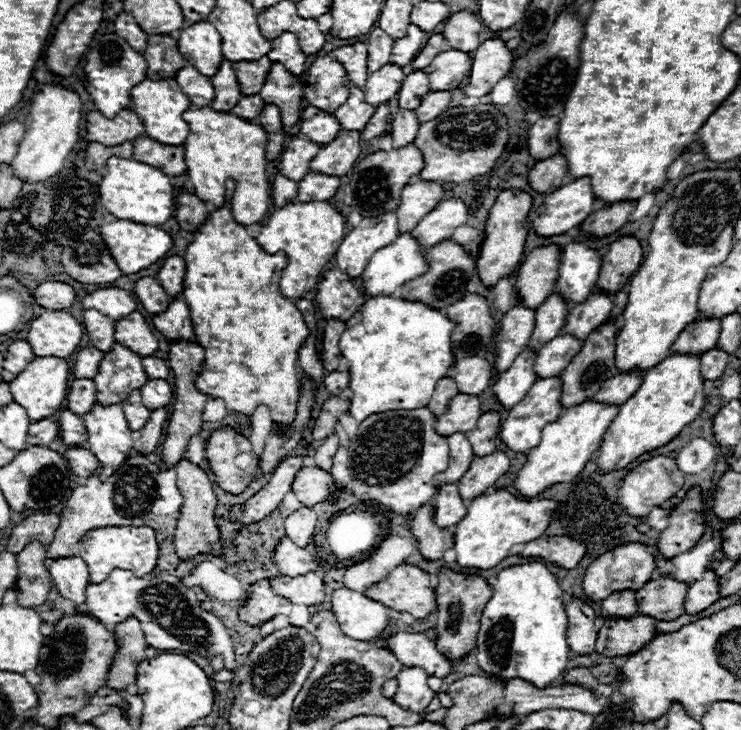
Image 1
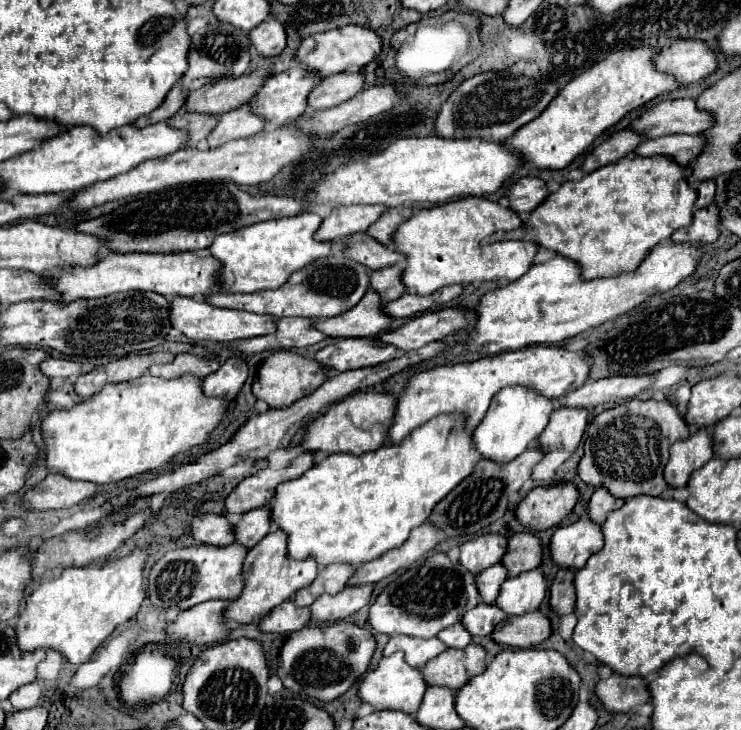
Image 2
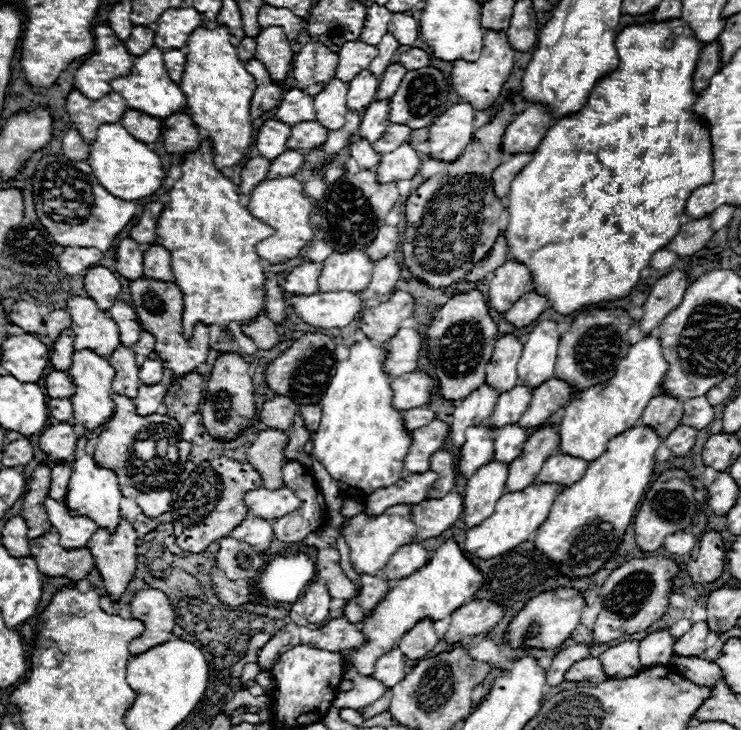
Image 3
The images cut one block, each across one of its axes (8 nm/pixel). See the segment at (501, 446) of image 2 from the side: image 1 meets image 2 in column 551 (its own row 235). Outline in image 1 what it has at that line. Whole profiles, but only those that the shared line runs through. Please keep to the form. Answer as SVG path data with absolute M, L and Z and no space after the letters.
M406 232L406 234L400 234L392 244L374 252L374 256L370 258L370 262L362 272L362 286L366 296L378 296L378 294L388 296L388 294L394 294L408 280L422 276L426 270L428 270L428 262L420 242L412 236L412 232Z

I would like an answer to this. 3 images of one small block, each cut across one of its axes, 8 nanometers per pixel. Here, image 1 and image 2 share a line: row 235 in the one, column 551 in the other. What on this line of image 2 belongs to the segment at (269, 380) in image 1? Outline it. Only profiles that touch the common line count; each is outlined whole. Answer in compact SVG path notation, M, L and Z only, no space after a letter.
M628 154L616 164L602 166L592 174L586 174L578 182L564 182L556 192L548 196L540 208L536 208L522 228L506 232L506 238L518 240L536 240L542 248L556 250L558 254L576 260L582 266L582 276L592 278L610 278L622 272L634 272L650 250L662 240L670 238L678 228L684 228L692 222L696 210L698 192L688 186L686 168L680 166L672 156L638 156Z

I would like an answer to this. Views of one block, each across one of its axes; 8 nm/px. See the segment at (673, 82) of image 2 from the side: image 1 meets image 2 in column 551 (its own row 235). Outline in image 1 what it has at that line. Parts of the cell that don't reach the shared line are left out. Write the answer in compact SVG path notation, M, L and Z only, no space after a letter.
M114 220L110 224L102 224L100 234L104 236L104 242L108 244L108 250L112 252L118 268L124 274L136 274L140 270L150 268L154 262L164 258L166 252L174 246L170 234L164 232L162 228L144 226L144 224L136 224L136 222L130 222L130 220Z

